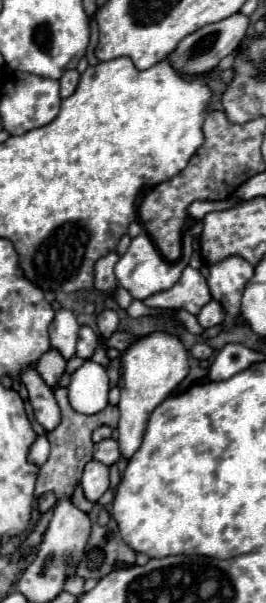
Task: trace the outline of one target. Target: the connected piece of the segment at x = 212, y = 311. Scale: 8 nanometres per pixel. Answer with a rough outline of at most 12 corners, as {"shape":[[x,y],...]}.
{"shape":[[211,300],[197,314],[203,328],[223,322],[223,308]]}

